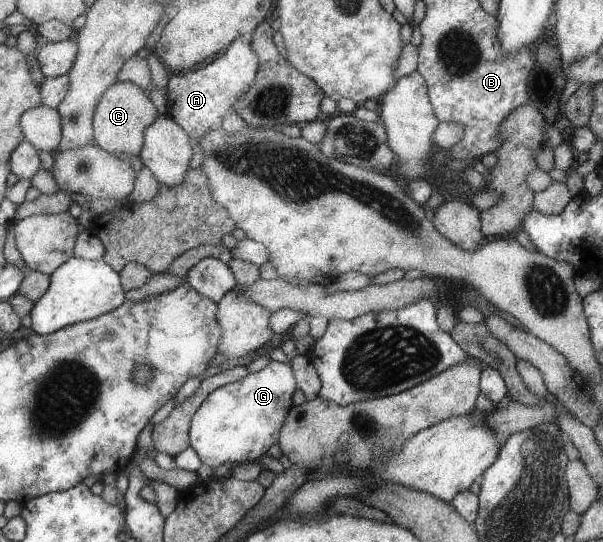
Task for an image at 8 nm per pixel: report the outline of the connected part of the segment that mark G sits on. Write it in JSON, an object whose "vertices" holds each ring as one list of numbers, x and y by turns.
{"vertices":[[270,361,264,369,248,373,238,381,230,382,215,389,198,407,190,421,188,430,190,445,201,456,202,462,212,468,225,464,233,466,244,462,256,462,267,455,268,449,278,441,278,431,286,421,286,415,293,406,292,396,298,389,291,362]]}

